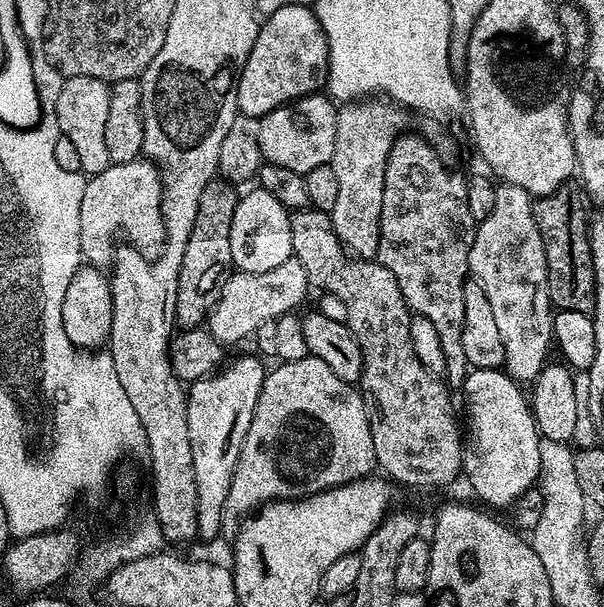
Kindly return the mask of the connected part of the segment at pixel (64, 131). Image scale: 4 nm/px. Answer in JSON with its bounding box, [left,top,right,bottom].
[58,77,111,177]

